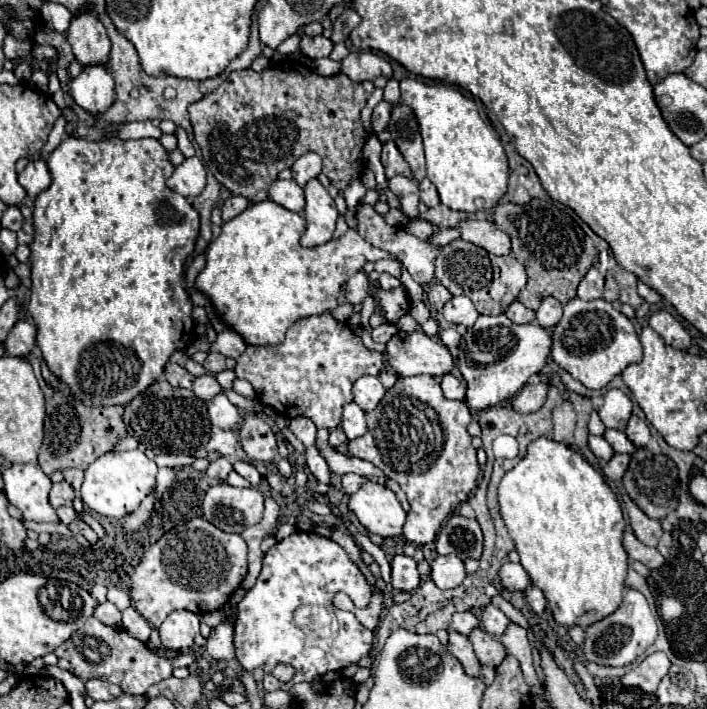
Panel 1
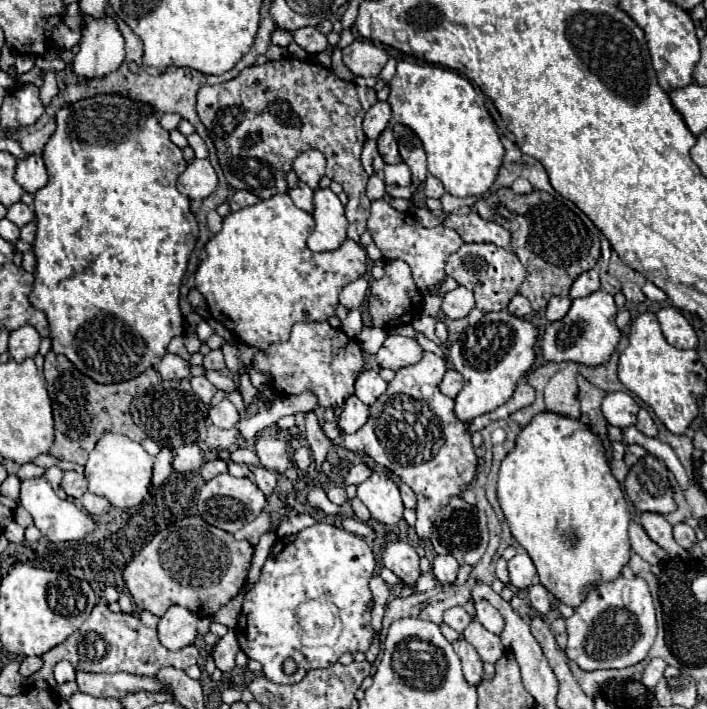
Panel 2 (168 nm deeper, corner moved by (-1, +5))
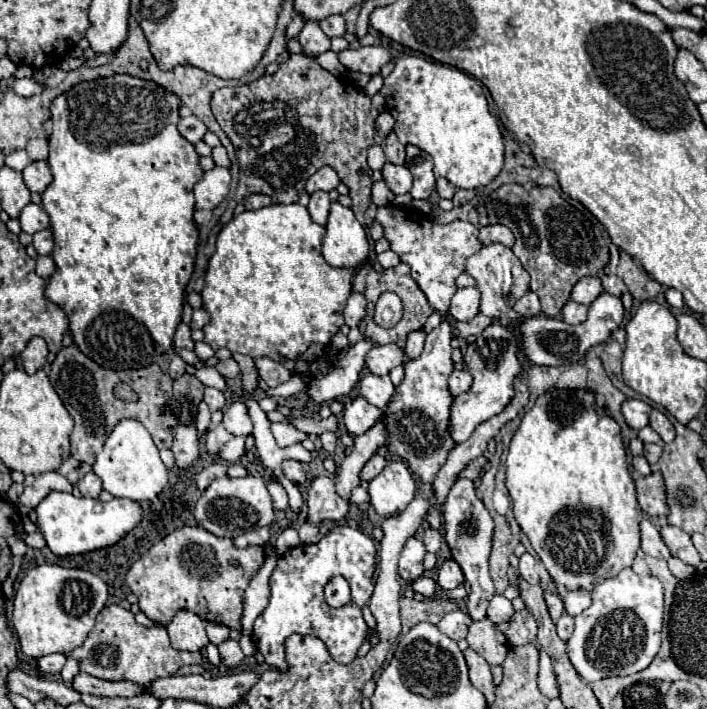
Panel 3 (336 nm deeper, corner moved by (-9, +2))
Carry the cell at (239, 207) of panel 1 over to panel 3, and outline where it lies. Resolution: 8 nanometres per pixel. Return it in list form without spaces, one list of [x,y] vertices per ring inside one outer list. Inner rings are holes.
[[[251,194],[249,198],[245,198],[245,208],[247,208],[247,210],[259,210],[259,208],[269,206],[271,202],[273,202],[271,196],[265,196],[265,194]]]

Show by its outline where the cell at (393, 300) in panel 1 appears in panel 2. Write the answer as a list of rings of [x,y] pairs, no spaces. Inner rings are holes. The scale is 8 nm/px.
[[[401,259],[387,261],[385,265],[385,275],[377,281],[371,283],[371,295],[369,295],[369,313],[371,313],[371,323],[375,327],[383,329],[393,329],[399,325],[407,325],[415,321],[421,315],[423,309],[423,295],[419,293],[417,285],[411,279],[411,269],[407,263]]]

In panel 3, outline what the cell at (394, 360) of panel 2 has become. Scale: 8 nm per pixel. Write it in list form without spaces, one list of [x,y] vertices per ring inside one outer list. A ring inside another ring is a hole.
[[[375,344],[365,356],[365,366],[371,374],[385,376],[385,374],[389,374],[391,368],[403,364],[403,356],[405,356],[405,352],[399,350],[395,344],[385,344],[385,346]]]

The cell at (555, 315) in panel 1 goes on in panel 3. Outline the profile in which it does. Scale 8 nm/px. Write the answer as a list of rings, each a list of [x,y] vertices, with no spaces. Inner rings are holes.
[[[569,300],[569,302],[563,306],[563,320],[565,320],[567,324],[581,324],[581,322],[587,318],[587,310],[589,310],[587,306]]]

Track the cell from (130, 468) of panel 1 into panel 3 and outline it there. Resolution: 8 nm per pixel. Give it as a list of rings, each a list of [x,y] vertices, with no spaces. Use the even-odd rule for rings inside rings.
[[[123,420],[115,426],[103,450],[97,454],[93,470],[103,480],[103,488],[107,492],[117,498],[131,498],[137,502],[153,500],[169,484],[169,472],[159,458],[157,446],[147,428],[137,420]]]

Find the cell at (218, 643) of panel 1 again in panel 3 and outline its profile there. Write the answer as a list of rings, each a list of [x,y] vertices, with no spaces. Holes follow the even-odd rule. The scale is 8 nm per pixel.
[[[207,622],[207,636],[209,640],[219,646],[221,642],[225,642],[229,638],[229,628],[225,624],[217,624],[217,622]]]

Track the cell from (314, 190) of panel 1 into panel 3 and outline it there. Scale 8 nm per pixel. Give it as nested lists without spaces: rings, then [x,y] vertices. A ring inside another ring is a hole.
[[[339,202],[331,204],[327,234],[323,238],[323,258],[335,268],[357,268],[371,260],[365,228],[353,210]]]

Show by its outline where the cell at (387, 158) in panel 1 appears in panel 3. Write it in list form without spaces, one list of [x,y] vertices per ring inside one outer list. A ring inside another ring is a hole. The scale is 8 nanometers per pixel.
[[[391,132],[383,140],[381,148],[383,148],[383,154],[385,154],[387,162],[391,162],[391,164],[403,164],[405,162],[405,146],[399,142],[399,138],[397,138],[395,132]]]

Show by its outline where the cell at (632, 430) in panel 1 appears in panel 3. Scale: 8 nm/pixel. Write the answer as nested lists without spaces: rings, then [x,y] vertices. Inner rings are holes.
[[[653,410],[651,412],[651,420],[649,420],[649,426],[663,438],[663,442],[671,442],[675,438],[675,428],[673,424],[669,422],[669,418],[659,412],[659,410]]]

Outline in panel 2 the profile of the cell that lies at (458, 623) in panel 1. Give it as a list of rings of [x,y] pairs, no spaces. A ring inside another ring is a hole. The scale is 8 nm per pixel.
[[[451,607],[451,609],[447,609],[445,615],[443,615],[443,621],[445,621],[449,627],[453,627],[457,633],[463,633],[465,627],[471,623],[471,619],[473,619],[473,617],[467,613],[465,607]]]

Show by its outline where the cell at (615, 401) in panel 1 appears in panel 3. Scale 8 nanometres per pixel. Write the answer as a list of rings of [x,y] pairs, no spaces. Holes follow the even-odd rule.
[[[625,400],[623,402],[623,416],[633,430],[641,430],[643,426],[647,426],[649,414],[651,414],[651,406],[643,400]]]

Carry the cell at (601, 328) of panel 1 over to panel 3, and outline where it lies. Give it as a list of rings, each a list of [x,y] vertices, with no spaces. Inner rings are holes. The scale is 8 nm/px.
[[[603,292],[591,306],[589,306],[589,316],[583,324],[577,324],[577,326],[571,326],[567,322],[563,322],[561,318],[551,318],[551,316],[531,316],[531,318],[521,318],[519,320],[519,326],[517,330],[521,332],[521,338],[523,338],[523,346],[521,346],[521,352],[525,354],[525,358],[531,362],[531,364],[537,364],[537,366],[565,366],[565,364],[575,364],[583,358],[583,354],[599,344],[599,342],[605,342],[611,332],[615,328],[619,328],[621,320],[623,320],[623,304],[617,296],[613,294],[607,294]]]

